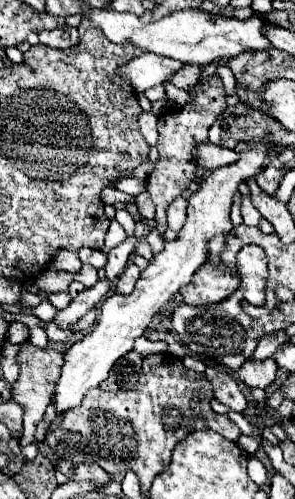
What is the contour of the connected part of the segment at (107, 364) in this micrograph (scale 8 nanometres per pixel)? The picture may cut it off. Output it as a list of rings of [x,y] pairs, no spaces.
[[[258,140],[258,142],[238,142],[234,152],[240,156],[238,162],[230,166],[216,168],[200,178],[198,190],[188,198],[186,208],[186,224],[178,232],[178,238],[174,242],[166,242],[164,250],[158,252],[148,268],[142,272],[140,280],[136,282],[134,292],[130,294],[112,294],[104,300],[100,318],[90,334],[86,334],[82,340],[70,346],[66,352],[66,362],[62,366],[60,380],[56,382],[54,392],[54,406],[56,412],[62,414],[74,406],[78,406],[84,398],[84,394],[90,388],[100,386],[102,380],[108,378],[110,368],[116,364],[118,358],[122,358],[126,352],[132,350],[132,344],[138,336],[142,336],[154,318],[154,314],[186,284],[190,284],[196,270],[206,264],[208,260],[208,244],[216,236],[228,236],[232,232],[232,220],[230,220],[230,206],[234,200],[234,194],[238,192],[238,186],[246,182],[248,178],[254,178],[260,174],[264,158],[274,148],[274,142],[270,140]]]

